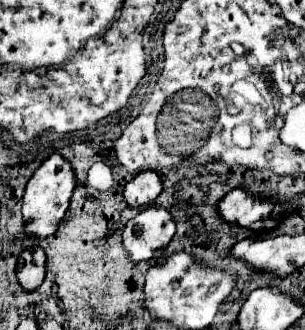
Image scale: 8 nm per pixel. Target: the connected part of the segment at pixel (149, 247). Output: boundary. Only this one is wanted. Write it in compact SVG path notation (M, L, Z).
M147 208L143 212L139 212L123 230L123 248L127 250L127 254L131 256L133 262L143 262L143 260L151 260L155 256L155 252L163 250L171 238L175 234L175 222L171 218L171 214L165 208Z

